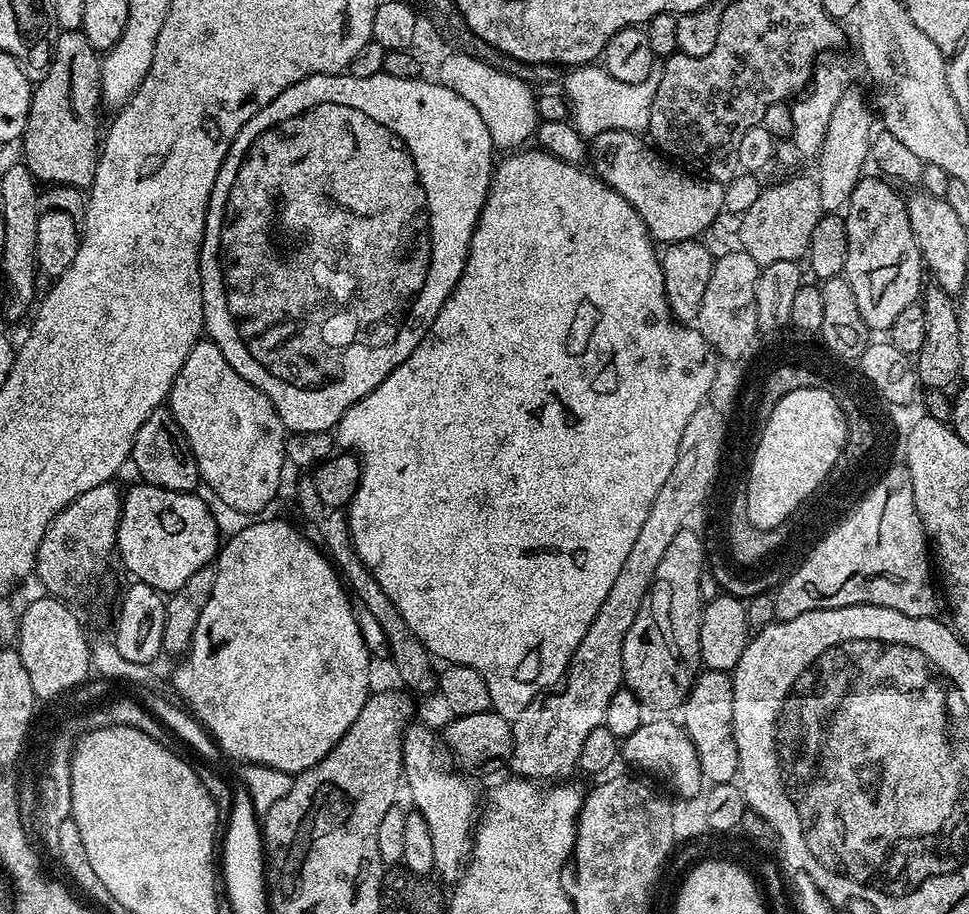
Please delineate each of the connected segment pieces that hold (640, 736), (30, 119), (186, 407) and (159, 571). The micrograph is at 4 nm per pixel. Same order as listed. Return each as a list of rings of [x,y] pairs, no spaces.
[[[672,718],[649,719],[634,734],[627,736],[622,741],[623,763],[633,764],[636,768],[641,768],[644,772],[649,772],[652,776],[657,776],[666,787],[672,792],[677,792],[680,796],[701,795],[700,784],[700,763],[698,762],[698,750],[694,748],[694,742],[684,731],[679,723],[676,724]]]
[[[60,32],[55,44],[52,45],[52,59],[43,73],[44,76],[33,87],[32,105],[30,114],[26,118],[26,130],[22,137],[24,144],[25,164],[44,186],[59,186],[62,188],[78,188],[88,190],[92,187],[92,179],[96,173],[96,161],[98,159],[98,141],[102,136],[102,124],[100,128],[100,61],[96,48],[90,46],[86,34],[78,32]]]
[[[207,338],[200,341],[186,354],[186,362],[182,362],[182,370],[178,370],[178,378],[174,378],[172,389],[168,392],[166,407],[178,422],[178,426],[186,434],[188,444],[196,459],[200,471],[200,479],[228,508],[236,512],[260,512],[276,496],[280,488],[280,475],[286,469],[284,458],[284,442],[286,429],[278,418],[270,398],[262,394],[226,358],[222,358],[222,350]]]
[[[136,482],[132,489],[123,493],[124,505],[116,531],[115,551],[133,581],[156,589],[161,594],[179,593],[190,582],[190,574],[209,567],[215,561],[221,547],[222,536],[216,529],[216,520],[200,494],[171,492],[153,484]]]

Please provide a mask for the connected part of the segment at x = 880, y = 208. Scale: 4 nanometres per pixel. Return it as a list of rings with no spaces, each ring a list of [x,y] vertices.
[[[868,174],[857,182],[844,216],[848,249],[843,277],[850,282],[850,290],[854,290],[858,310],[869,330],[887,330],[906,306],[921,299],[920,283],[924,276],[926,280],[920,248],[910,230],[905,197],[900,197],[887,179],[879,179]]]

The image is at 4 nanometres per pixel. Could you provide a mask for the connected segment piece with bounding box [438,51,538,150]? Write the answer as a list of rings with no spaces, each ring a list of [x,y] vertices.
[[[453,51],[440,64],[439,83],[444,84],[454,94],[462,94],[478,114],[482,114],[482,122],[490,130],[490,138],[497,149],[516,150],[527,140],[533,139],[538,117],[536,112],[536,99],[534,88],[522,78],[512,77],[501,69],[495,69],[478,58],[468,57],[464,53]]]

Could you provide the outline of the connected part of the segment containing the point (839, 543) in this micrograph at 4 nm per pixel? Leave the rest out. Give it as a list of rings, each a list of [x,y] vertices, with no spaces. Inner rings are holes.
[[[883,482],[836,535],[825,539],[818,549],[816,561],[796,566],[784,578],[781,589],[778,590],[780,597],[776,603],[776,620],[798,618],[798,614],[806,614],[819,608],[849,608],[855,604],[873,604],[879,608],[898,610],[898,614],[906,614],[910,618],[935,617],[936,588],[932,585],[934,568],[930,563],[930,541],[924,535],[924,527],[914,506],[914,486],[911,482],[906,482],[906,494],[902,500],[900,498],[902,494],[892,494],[892,482]]]

